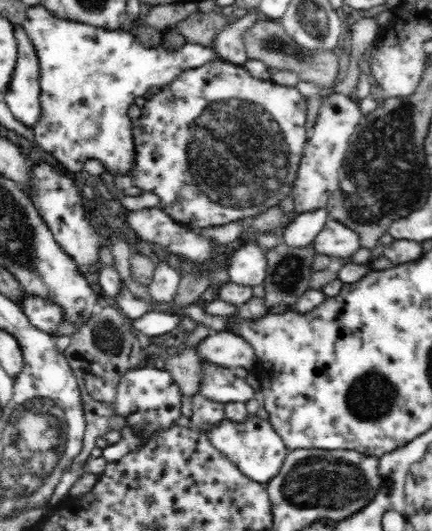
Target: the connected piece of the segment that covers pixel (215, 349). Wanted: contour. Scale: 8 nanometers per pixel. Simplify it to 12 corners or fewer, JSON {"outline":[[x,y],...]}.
{"outline":[[231,331],[211,332],[194,350],[232,370],[257,363],[254,348]]}

